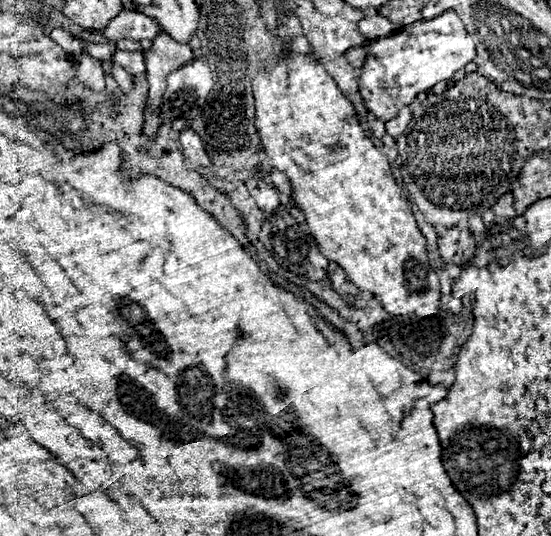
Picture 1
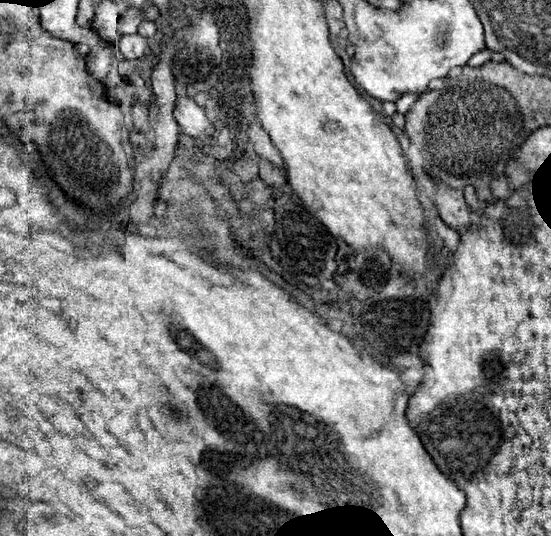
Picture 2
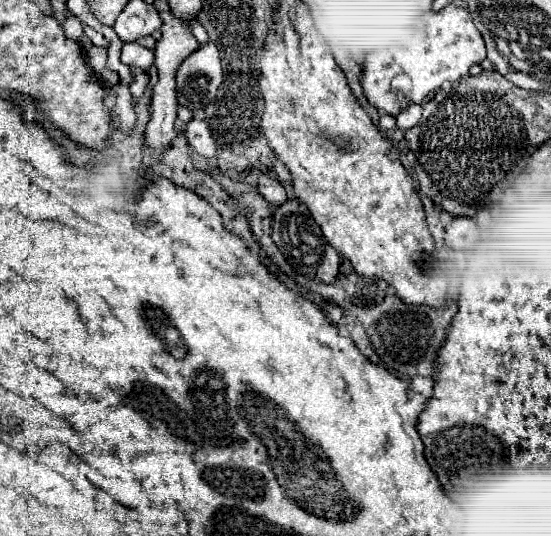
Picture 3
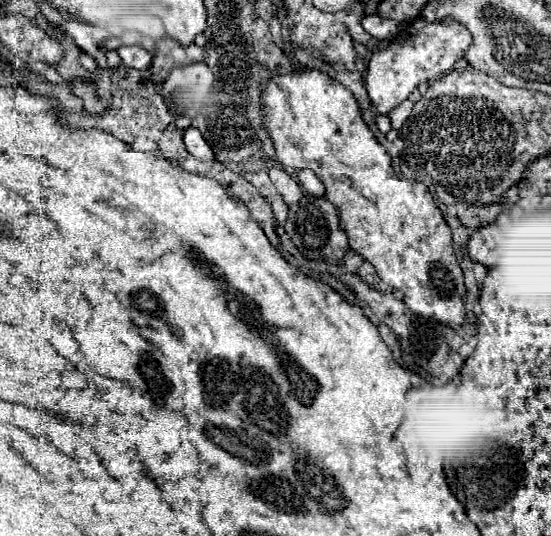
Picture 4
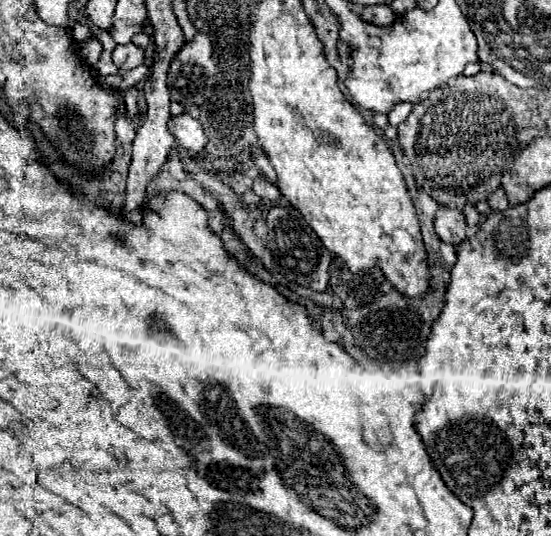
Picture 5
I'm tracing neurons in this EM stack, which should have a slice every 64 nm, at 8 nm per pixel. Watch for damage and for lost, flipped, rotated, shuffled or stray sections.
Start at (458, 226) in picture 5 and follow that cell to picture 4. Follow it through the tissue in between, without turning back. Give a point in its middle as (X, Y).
(489, 245)

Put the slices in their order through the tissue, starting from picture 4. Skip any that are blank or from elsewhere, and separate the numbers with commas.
4, 1, 3, 5, 2

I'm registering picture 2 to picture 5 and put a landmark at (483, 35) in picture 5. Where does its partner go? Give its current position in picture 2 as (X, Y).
(490, 24)

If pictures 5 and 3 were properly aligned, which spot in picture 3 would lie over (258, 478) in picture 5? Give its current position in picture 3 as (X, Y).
(251, 477)

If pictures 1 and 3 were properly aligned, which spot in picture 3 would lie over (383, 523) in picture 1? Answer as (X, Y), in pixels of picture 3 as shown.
(372, 528)

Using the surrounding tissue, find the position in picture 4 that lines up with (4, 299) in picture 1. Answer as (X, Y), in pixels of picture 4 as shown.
(27, 294)

